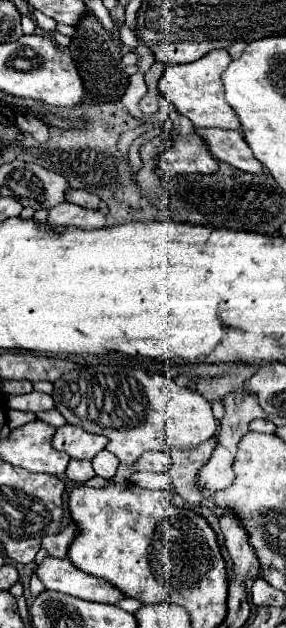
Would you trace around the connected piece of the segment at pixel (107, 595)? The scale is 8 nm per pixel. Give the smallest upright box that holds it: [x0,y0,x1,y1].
[36,557,126,603]

